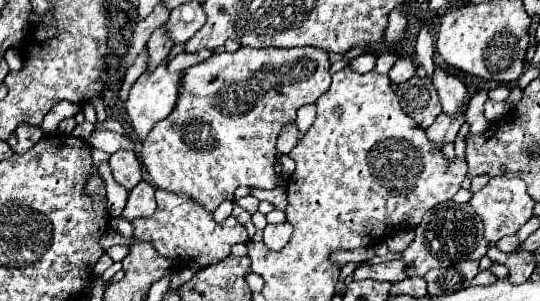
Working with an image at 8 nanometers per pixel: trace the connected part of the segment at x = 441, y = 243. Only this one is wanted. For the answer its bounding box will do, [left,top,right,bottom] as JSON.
[403,201,489,277]

